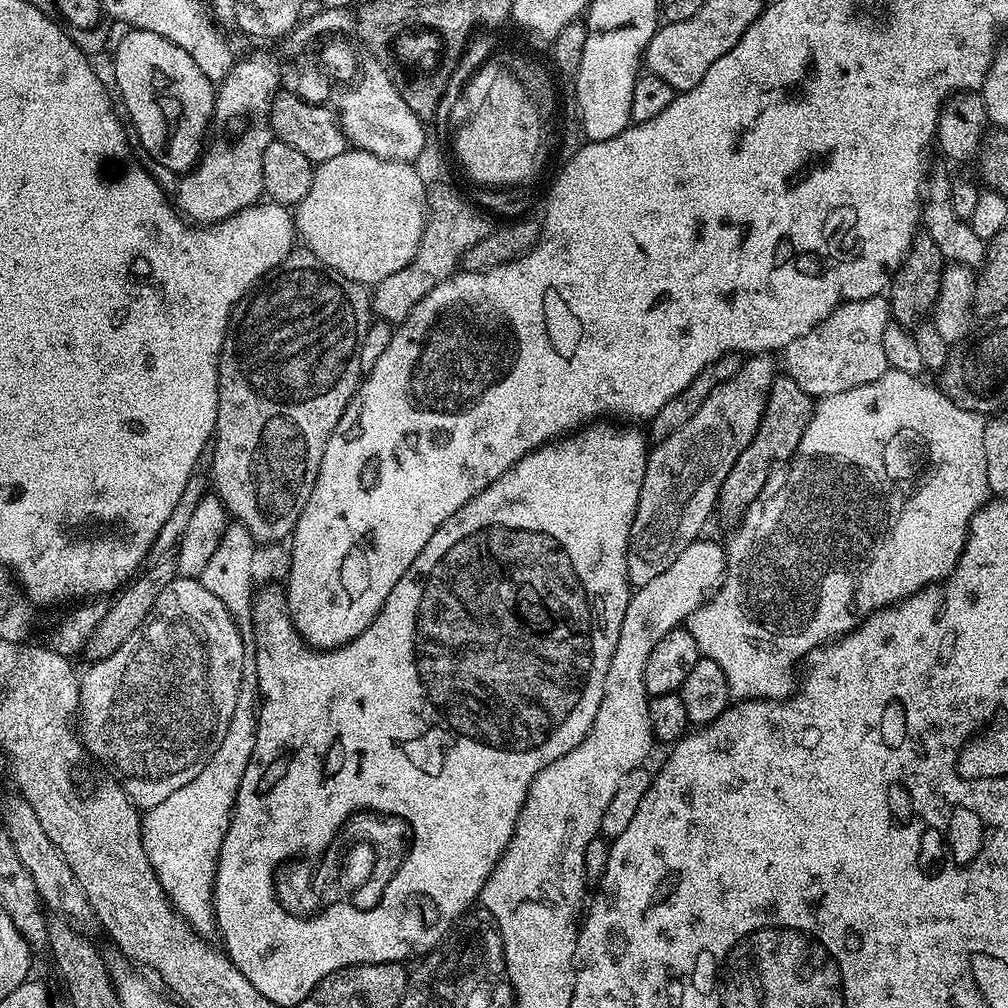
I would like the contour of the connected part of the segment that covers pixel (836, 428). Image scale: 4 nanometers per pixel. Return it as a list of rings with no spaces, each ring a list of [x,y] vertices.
[[[889,370],[874,382],[846,390],[842,394],[822,396],[815,401],[812,417],[796,447],[796,454],[787,461],[781,476],[769,475],[764,488],[754,498],[735,525],[736,533],[726,544],[726,579],[710,602],[704,603],[686,621],[688,633],[694,638],[701,657],[713,660],[726,674],[728,694],[733,701],[786,700],[797,687],[792,667],[799,665],[816,648],[831,644],[859,628],[869,615],[882,608],[890,608],[913,596],[929,584],[941,583],[956,569],[972,516],[989,499],[986,482],[986,446],[984,445],[985,417],[979,412],[962,410],[939,387],[927,388],[923,379],[908,373]]]

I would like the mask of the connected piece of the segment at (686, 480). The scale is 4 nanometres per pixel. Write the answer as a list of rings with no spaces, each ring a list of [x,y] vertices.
[[[752,354],[741,363],[734,375],[726,382],[719,384],[702,406],[698,406],[698,414],[686,422],[686,426],[678,426],[674,434],[659,441],[648,453],[646,474],[642,478],[642,486],[638,494],[638,506],[634,514],[634,522],[628,535],[628,553],[626,554],[626,570],[629,585],[641,588],[646,586],[662,570],[670,570],[670,566],[695,540],[701,539],[704,523],[708,515],[714,512],[720,499],[720,487],[726,482],[726,474],[738,462],[738,456],[750,446],[754,434],[760,428],[762,414],[766,410],[768,395],[778,375],[778,364],[771,355]]]

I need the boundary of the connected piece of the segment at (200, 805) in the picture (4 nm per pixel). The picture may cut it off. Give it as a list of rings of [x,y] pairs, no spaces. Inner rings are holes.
[[[245,658],[240,663],[240,692],[236,695],[234,714],[230,718],[230,726],[222,729],[218,743],[213,747],[204,768],[182,790],[174,790],[166,802],[158,802],[158,806],[147,809],[143,813],[140,829],[146,854],[150,858],[150,866],[158,874],[158,882],[168,895],[172,907],[183,916],[185,922],[194,931],[201,934],[215,933],[216,906],[212,891],[216,885],[216,860],[220,857],[222,842],[226,838],[226,830],[232,824],[232,809],[236,807],[236,791],[242,782],[242,774],[250,762],[250,754],[256,741],[256,718],[258,715],[258,685],[256,683],[255,659]]]

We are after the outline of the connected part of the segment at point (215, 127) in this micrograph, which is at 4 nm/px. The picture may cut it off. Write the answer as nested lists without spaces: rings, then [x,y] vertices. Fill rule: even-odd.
[[[256,52],[245,60],[237,59],[228,75],[219,81],[210,135],[196,167],[179,177],[174,191],[175,207],[193,225],[216,224],[261,199],[264,192],[262,154],[274,139],[265,117],[272,108],[272,98],[281,84],[278,64],[276,66],[268,52]]]

